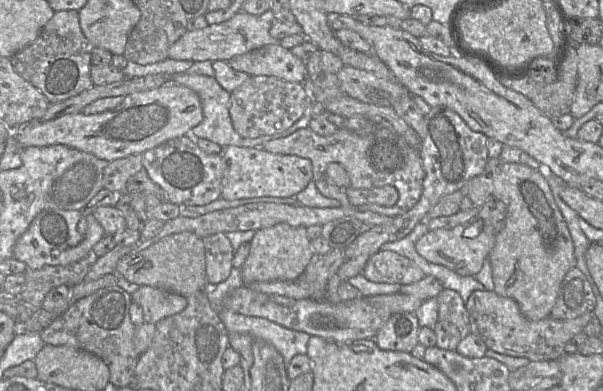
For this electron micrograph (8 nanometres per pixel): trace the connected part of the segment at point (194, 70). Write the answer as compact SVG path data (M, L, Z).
M167 58L164 61L153 64L139 65L137 63L128 61L126 67L122 71L126 78L144 77L146 75L155 74L174 74L172 75L173 82L193 90L199 96L201 101L203 120L199 125L195 126L191 130L190 137L195 140L199 138L208 139L220 145L222 149L230 145L237 147L262 148L267 142L271 140L284 138L291 135L298 129L307 128L309 126L310 120L316 114L316 104L313 102L306 108L303 116L287 130L272 135L260 136L257 138L244 138L240 136L233 128L229 113L231 93L226 91L215 79L215 71L213 69L212 62L213 61L178 61Z

